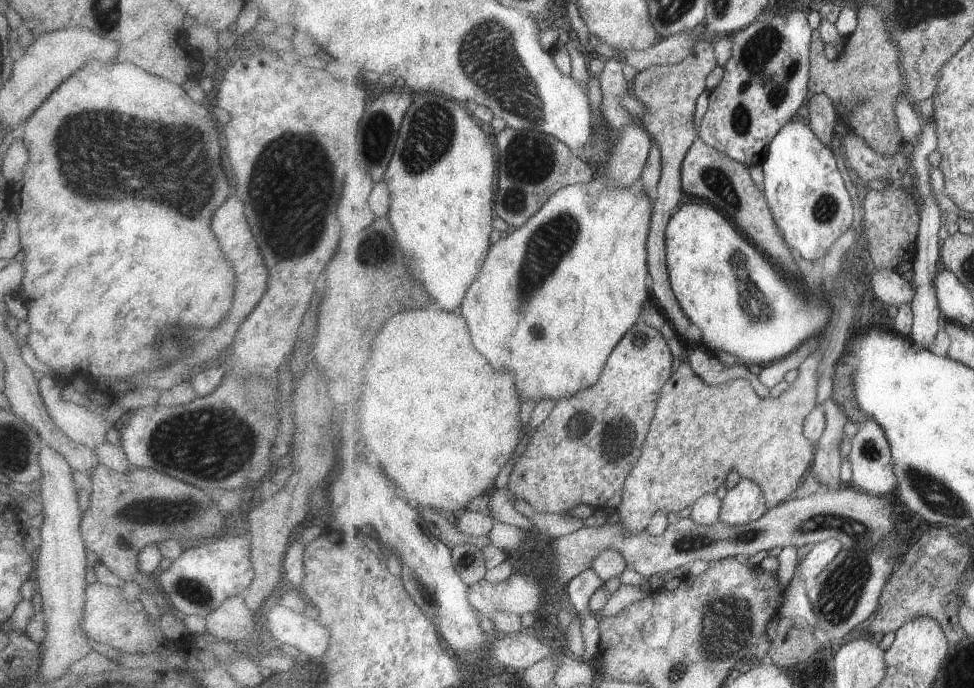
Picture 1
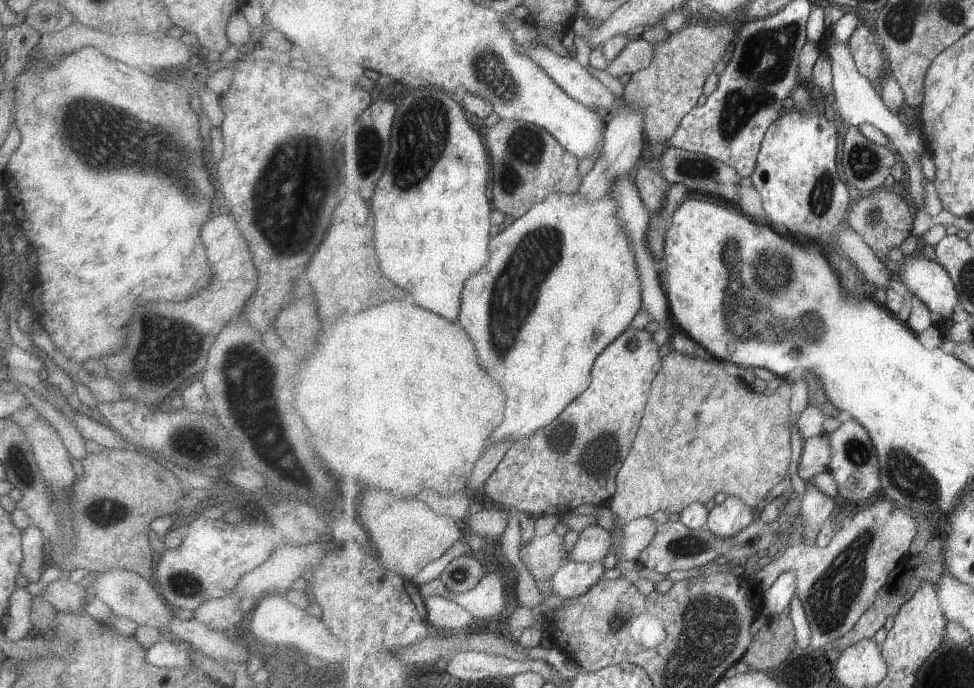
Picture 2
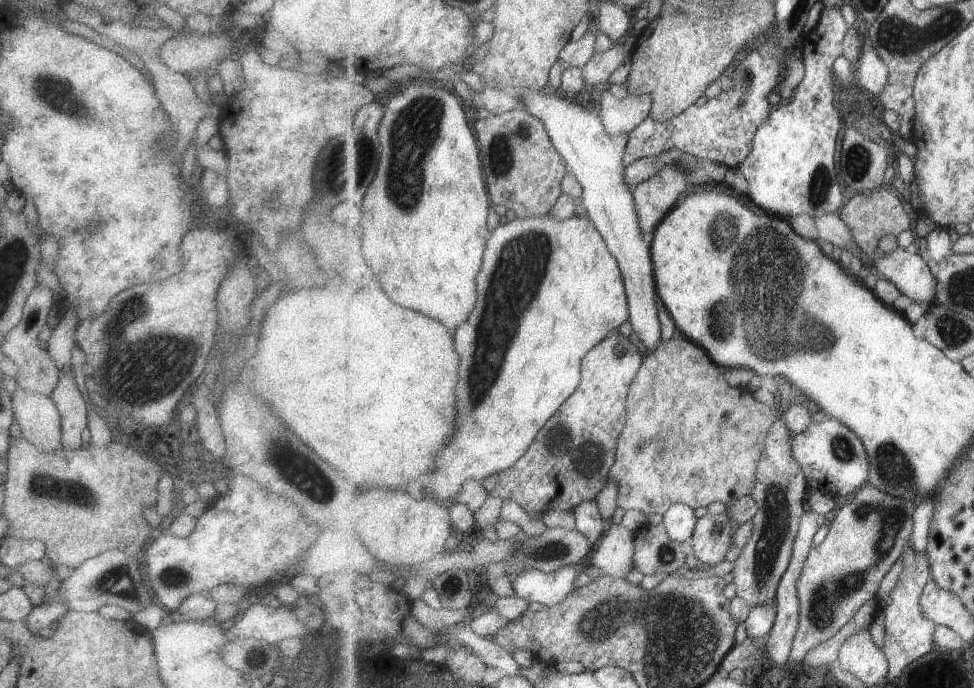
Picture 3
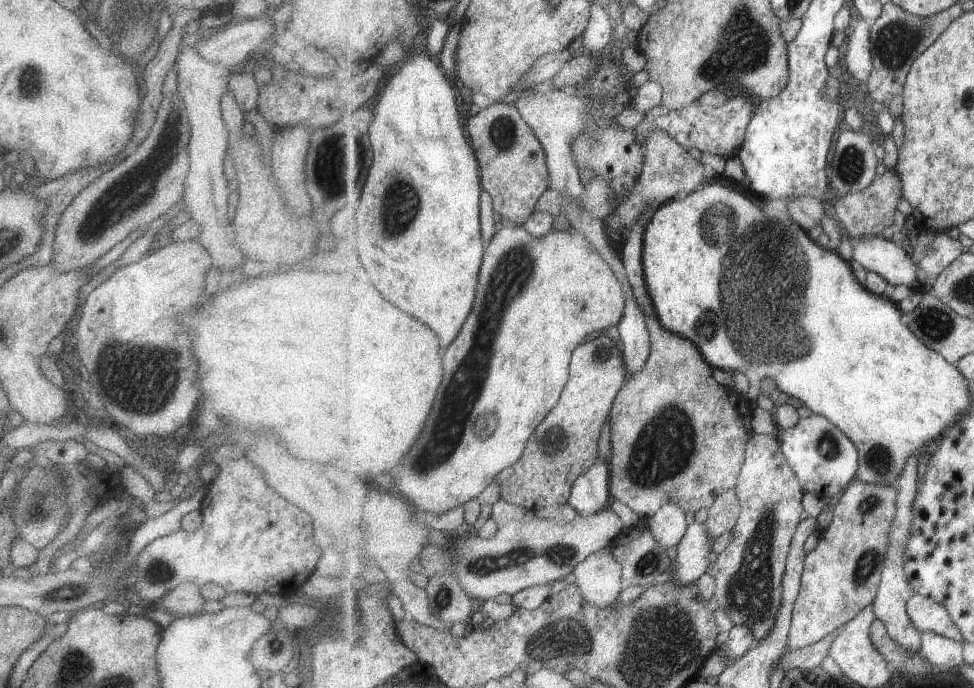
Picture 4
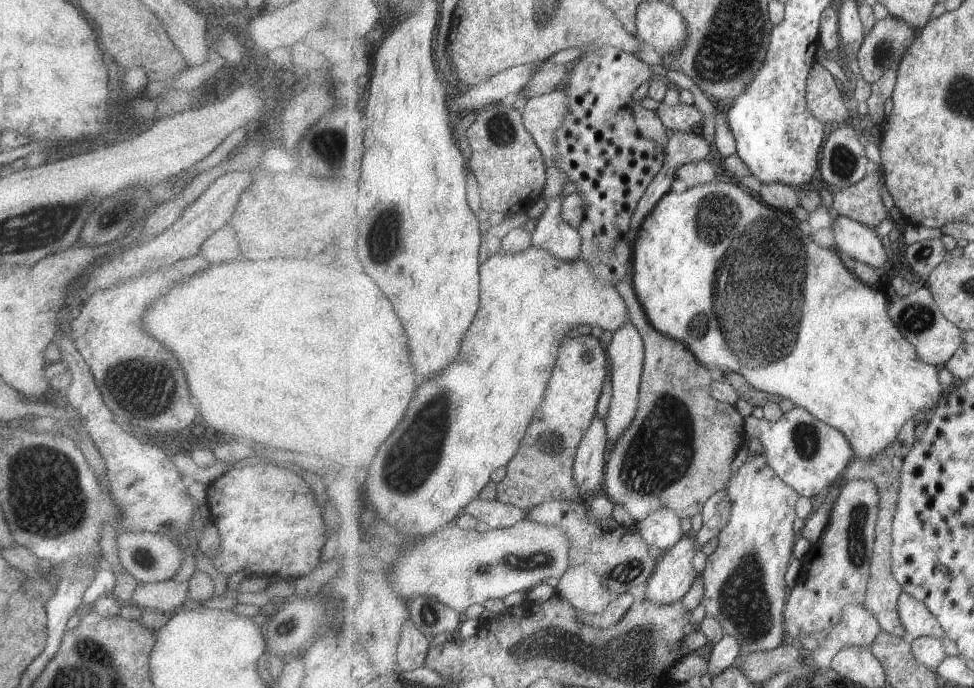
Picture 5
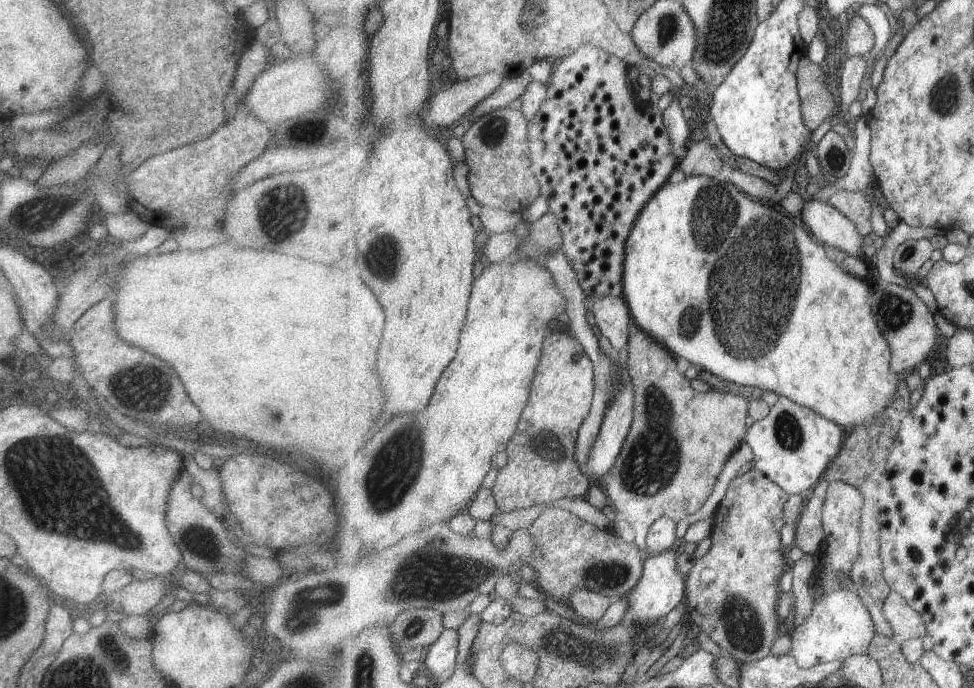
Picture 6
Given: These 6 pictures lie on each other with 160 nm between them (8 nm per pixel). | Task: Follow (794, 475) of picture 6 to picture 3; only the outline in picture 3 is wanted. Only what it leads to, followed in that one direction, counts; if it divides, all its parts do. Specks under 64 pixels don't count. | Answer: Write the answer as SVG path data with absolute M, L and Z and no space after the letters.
M833 417L829 420L826 419L823 422L819 422L819 424L812 423L805 432L794 435L793 452L801 468L803 468L808 482L813 482L813 480L815 480L818 483L819 490L824 494L847 496L851 494L851 492L856 493L857 490L860 490L868 483L870 472L869 456L865 444L851 428L848 428L844 423L839 422L839 420Z

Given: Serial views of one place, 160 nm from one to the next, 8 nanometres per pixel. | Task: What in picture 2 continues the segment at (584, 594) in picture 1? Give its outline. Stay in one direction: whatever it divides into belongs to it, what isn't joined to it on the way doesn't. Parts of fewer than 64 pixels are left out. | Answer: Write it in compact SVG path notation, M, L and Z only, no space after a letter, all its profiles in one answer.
M571 560L552 578L552 595L561 596L569 601L579 598L601 581L603 574L605 566L602 562L582 563Z

